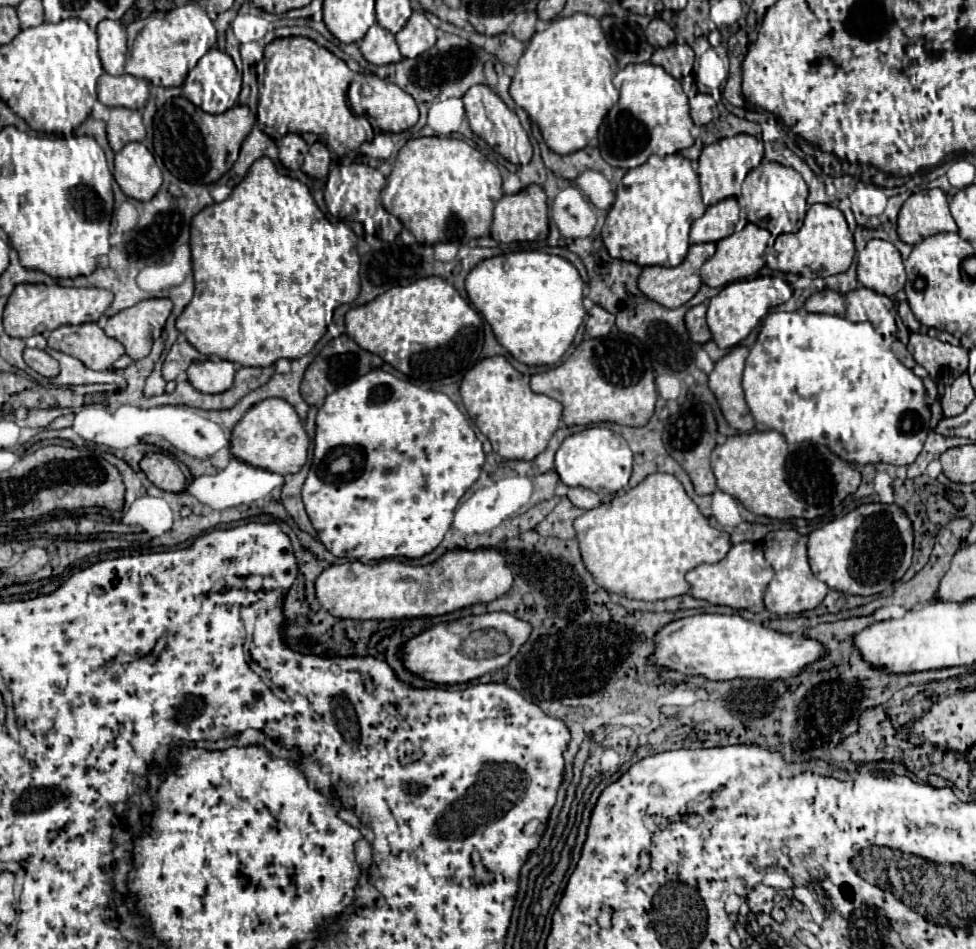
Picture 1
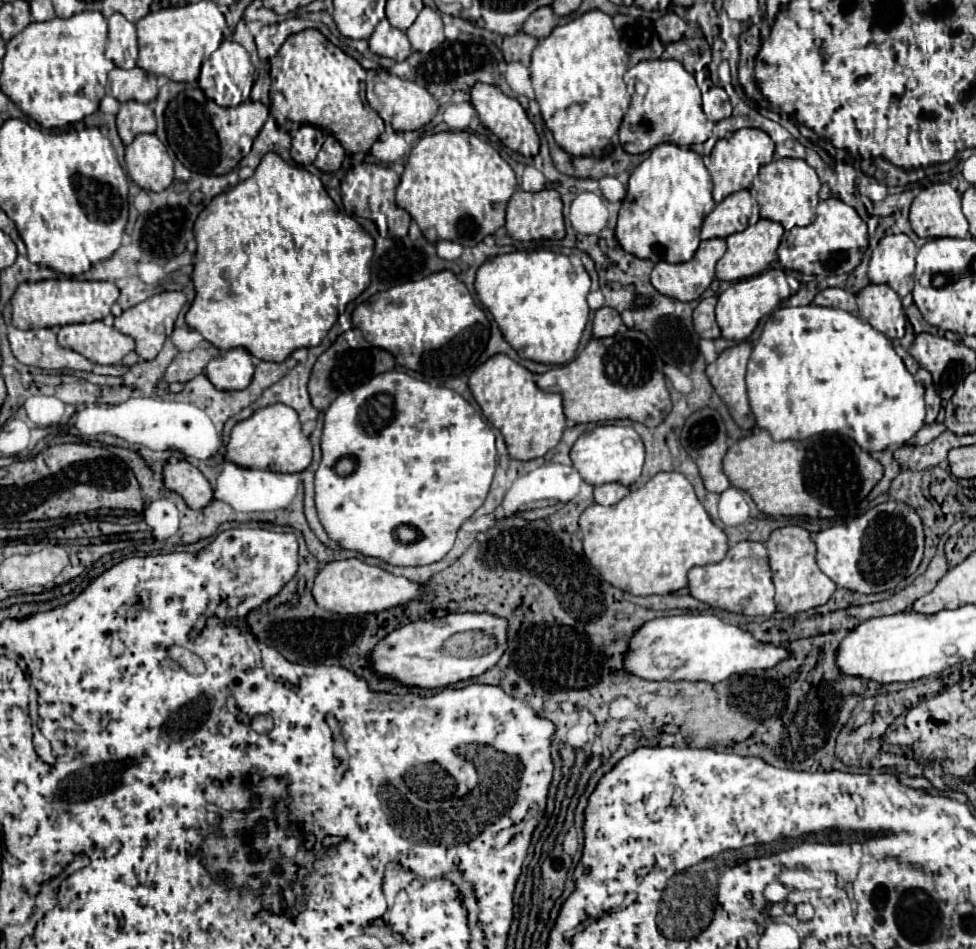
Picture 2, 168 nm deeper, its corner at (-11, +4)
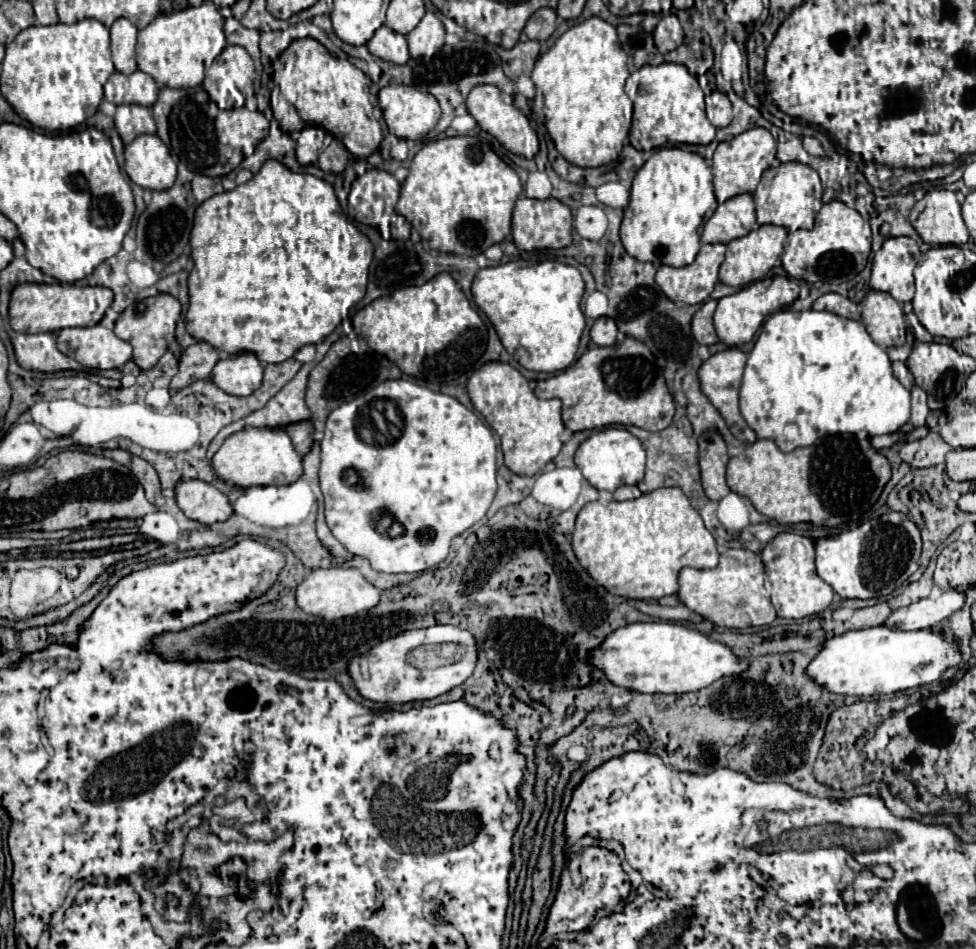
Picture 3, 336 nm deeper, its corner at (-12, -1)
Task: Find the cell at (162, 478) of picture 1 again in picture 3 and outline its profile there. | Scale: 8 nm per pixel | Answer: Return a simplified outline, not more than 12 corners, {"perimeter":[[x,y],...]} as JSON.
{"perimeter":[[180,480],[180,510],[202,524],[234,512],[228,498],[204,480]]}

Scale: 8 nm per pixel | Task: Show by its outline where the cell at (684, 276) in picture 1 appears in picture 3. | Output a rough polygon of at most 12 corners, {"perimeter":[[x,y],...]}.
{"perimeter":[[702,244],[690,266],[660,266],[672,302],[702,304],[718,282],[724,244]]}

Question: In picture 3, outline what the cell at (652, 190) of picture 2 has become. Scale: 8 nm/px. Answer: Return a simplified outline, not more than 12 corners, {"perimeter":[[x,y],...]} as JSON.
{"perimeter":[[683,147],[636,172],[620,238],[656,268],[688,266],[716,210]]}

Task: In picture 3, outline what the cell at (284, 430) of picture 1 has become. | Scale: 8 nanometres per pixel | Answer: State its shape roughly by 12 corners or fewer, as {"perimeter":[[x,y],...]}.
{"perimeter":[[280,426],[240,430],[212,458],[240,488],[292,484],[302,456]]}

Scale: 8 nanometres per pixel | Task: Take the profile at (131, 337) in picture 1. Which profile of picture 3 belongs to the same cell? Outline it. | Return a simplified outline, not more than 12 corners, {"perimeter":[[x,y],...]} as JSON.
{"perimeter":[[156,294],[134,302],[114,334],[148,370],[174,340],[182,306]]}

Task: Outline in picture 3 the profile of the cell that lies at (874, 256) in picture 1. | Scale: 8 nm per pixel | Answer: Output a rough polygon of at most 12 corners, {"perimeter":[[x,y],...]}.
{"perimeter":[[888,238],[874,254],[870,286],[900,304],[914,298],[920,248]]}

